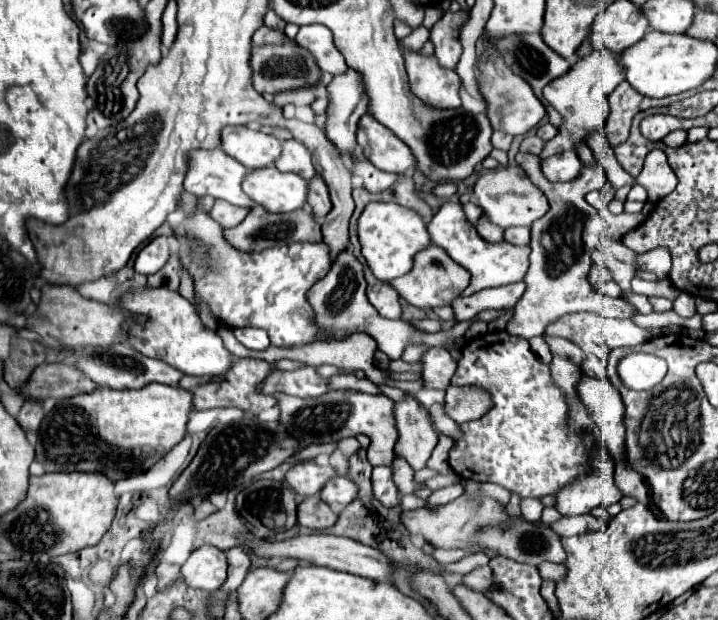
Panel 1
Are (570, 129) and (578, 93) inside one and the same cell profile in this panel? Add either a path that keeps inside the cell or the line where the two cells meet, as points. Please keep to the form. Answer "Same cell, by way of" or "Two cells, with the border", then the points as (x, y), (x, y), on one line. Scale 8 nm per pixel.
Same cell, by way of (573, 119)

